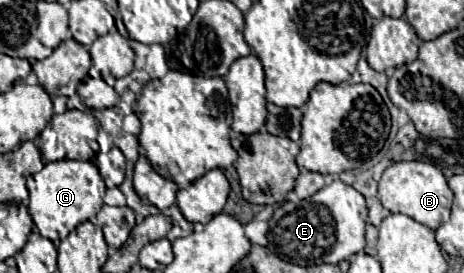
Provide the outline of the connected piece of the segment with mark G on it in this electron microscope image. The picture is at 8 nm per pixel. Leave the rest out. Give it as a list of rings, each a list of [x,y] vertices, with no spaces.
[[[58,160],[46,164],[40,172],[26,179],[29,192],[28,212],[35,226],[44,238],[50,238],[58,244],[72,228],[82,224],[84,220],[94,220],[98,210],[102,208],[102,198],[106,192],[106,184],[92,162],[78,160]]]

